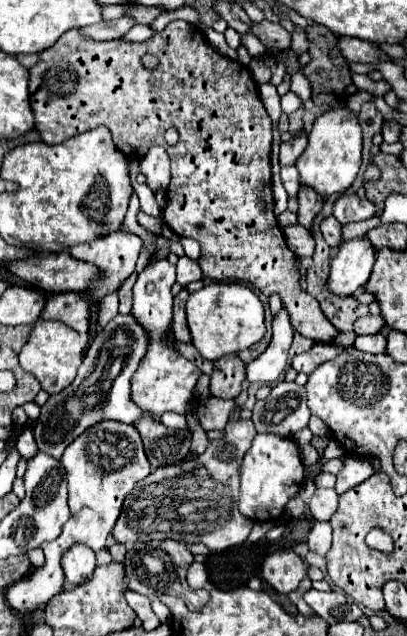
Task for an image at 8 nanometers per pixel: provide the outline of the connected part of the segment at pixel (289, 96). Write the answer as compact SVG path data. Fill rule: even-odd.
M288 91L288 93L282 97L282 111L284 111L284 113L296 111L300 105L302 105L300 97L298 97L296 93L292 93L292 91Z

